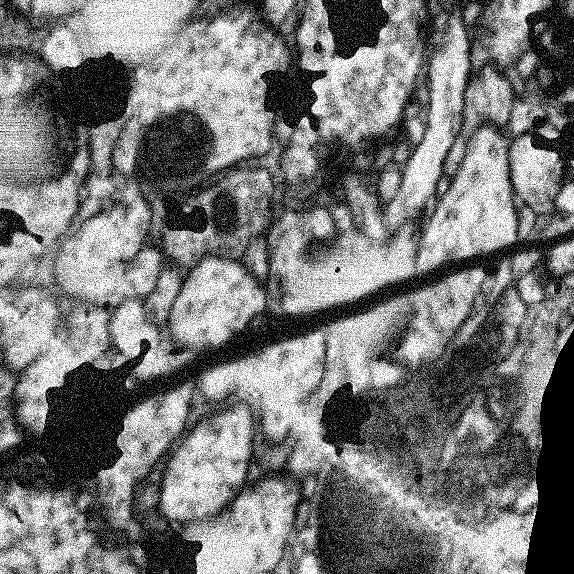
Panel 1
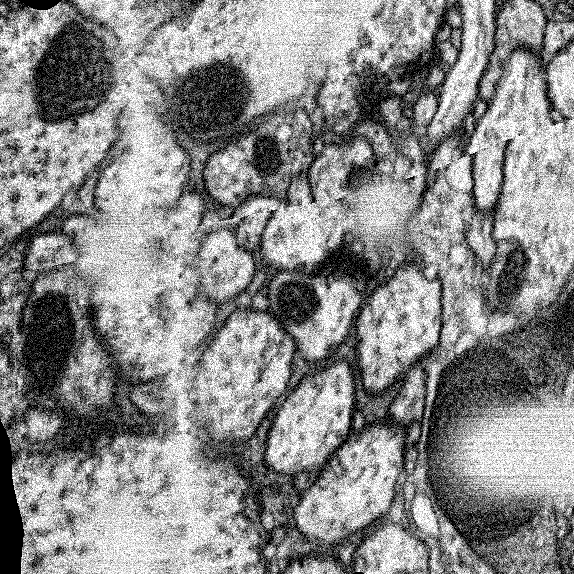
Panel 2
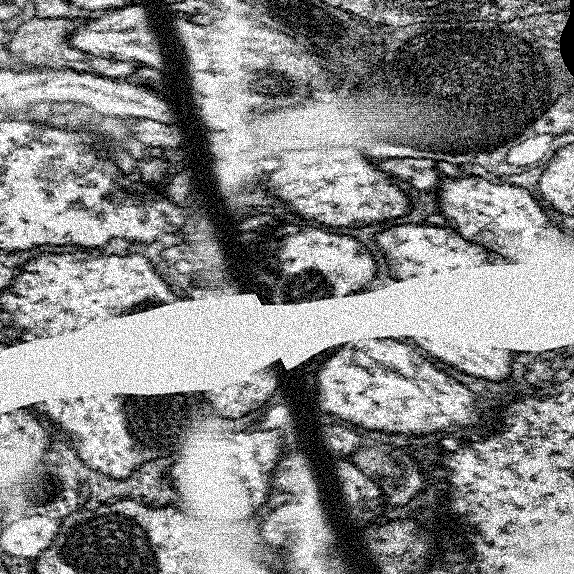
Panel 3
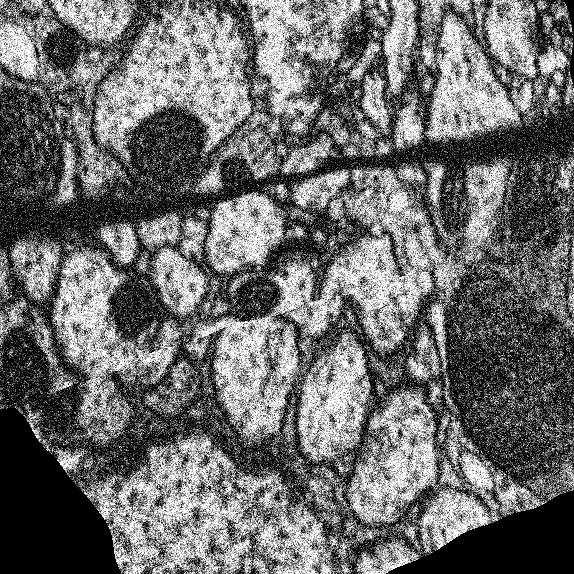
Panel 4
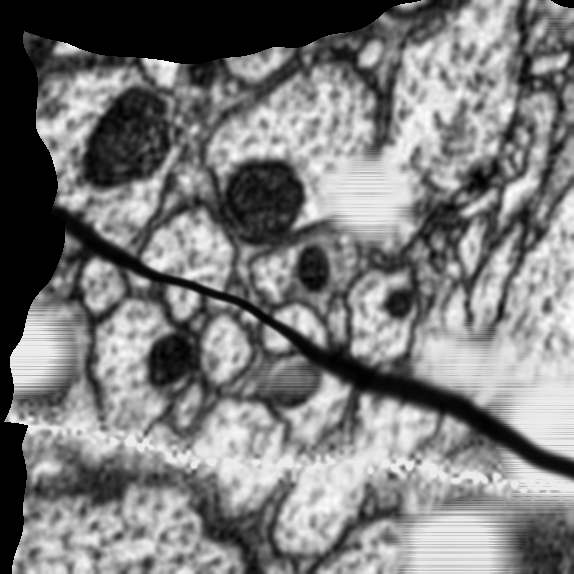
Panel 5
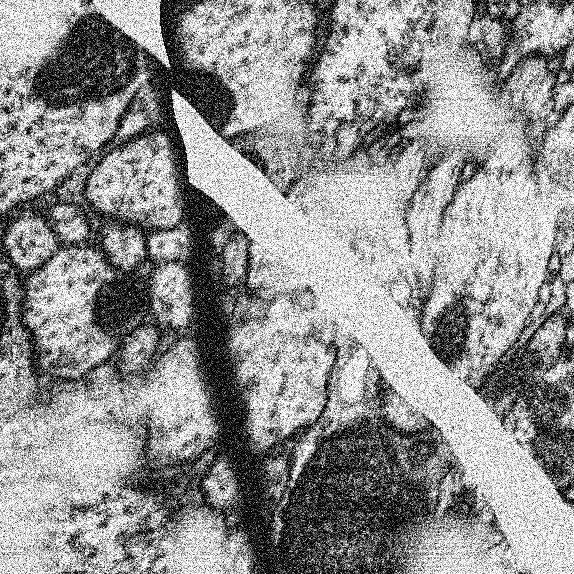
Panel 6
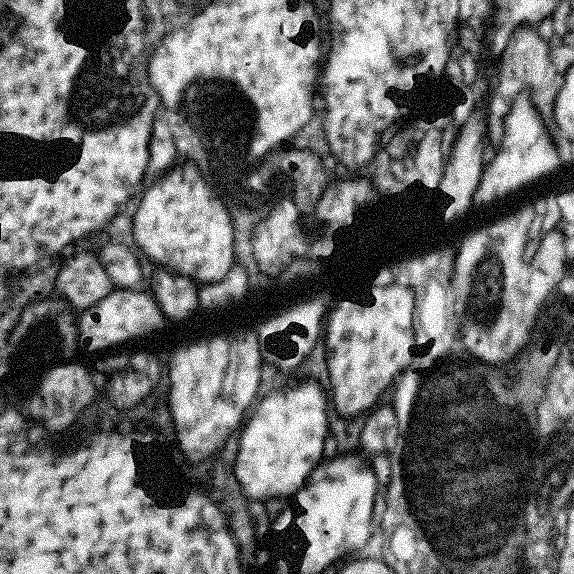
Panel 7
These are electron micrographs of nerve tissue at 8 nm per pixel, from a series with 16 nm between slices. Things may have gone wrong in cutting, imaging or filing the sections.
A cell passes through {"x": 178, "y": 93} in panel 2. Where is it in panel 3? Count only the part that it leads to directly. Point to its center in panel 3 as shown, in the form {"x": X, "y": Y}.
{"x": 101, "y": 314}

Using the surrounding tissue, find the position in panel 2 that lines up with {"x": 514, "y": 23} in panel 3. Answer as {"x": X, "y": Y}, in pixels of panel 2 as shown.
{"x": 549, "y": 508}

